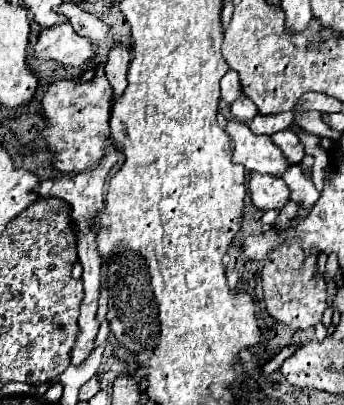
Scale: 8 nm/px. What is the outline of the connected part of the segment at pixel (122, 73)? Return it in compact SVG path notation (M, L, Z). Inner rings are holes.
M116 41L108 53L108 61L104 67L106 77L114 89L114 99L118 99L120 93L124 93L124 89L126 89L128 65L130 65L130 47L124 41Z

